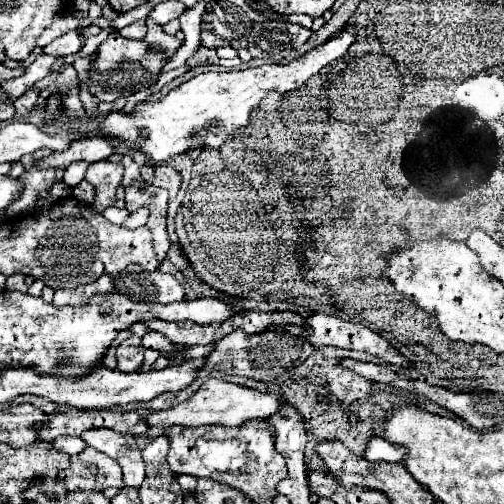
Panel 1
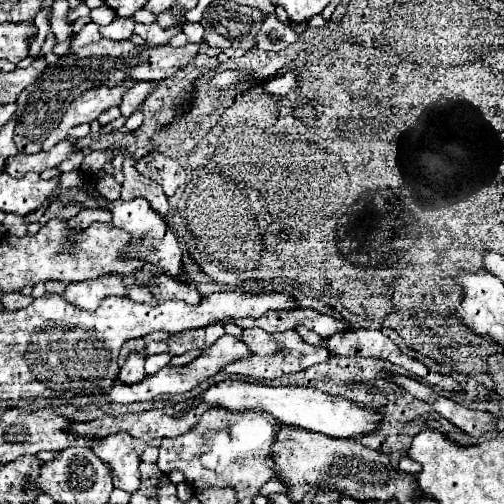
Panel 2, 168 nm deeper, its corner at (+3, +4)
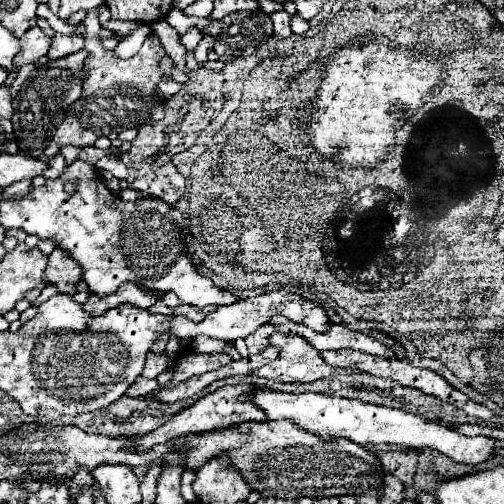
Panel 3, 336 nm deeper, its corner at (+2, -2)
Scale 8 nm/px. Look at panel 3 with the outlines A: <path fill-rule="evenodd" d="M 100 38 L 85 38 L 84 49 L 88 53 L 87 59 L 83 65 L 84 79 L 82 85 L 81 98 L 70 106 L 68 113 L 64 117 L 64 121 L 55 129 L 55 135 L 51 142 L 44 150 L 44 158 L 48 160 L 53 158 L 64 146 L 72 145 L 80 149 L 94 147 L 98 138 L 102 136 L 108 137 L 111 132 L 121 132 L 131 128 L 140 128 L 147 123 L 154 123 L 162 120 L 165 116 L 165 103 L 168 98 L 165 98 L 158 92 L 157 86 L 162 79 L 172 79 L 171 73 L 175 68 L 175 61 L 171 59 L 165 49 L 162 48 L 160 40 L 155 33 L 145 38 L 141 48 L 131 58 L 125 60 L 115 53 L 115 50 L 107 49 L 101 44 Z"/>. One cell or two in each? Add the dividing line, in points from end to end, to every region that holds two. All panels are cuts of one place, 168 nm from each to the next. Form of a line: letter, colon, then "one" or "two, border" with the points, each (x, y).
A: one

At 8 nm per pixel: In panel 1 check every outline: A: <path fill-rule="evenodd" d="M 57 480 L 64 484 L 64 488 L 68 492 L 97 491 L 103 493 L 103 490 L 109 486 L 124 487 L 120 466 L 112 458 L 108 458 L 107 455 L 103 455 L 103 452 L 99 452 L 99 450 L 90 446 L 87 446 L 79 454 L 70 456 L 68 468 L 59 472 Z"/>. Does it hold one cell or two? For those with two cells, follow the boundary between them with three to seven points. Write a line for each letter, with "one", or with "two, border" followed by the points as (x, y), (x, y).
A: one

